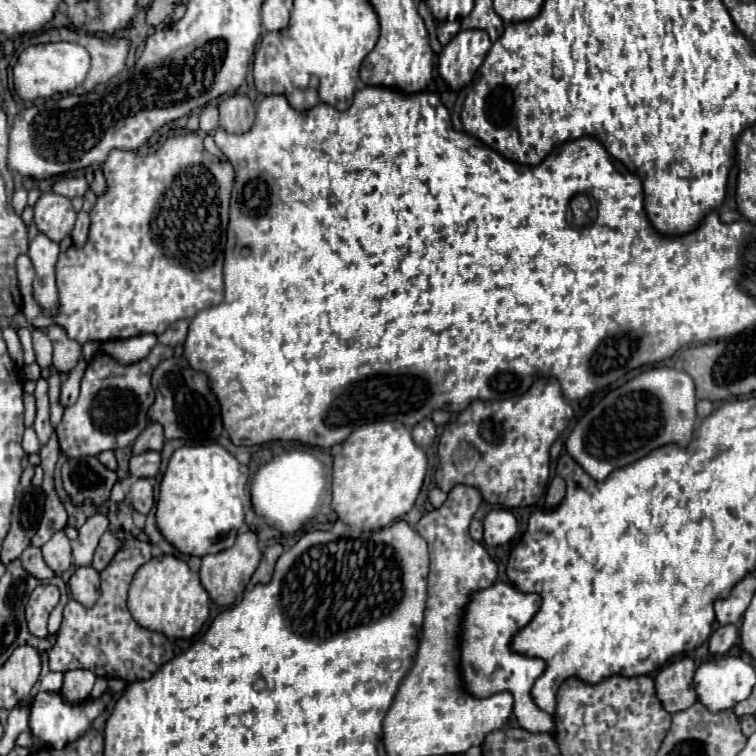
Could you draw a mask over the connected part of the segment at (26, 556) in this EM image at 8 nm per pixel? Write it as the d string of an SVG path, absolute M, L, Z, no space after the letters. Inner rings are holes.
M28 546L28 548L22 552L20 560L22 560L24 570L26 570L28 574L32 574L34 578L38 578L38 580L48 580L48 578L54 576L52 568L44 562L42 550L40 550L38 546Z

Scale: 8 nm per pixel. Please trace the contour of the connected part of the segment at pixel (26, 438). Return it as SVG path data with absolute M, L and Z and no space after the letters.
M33 427L25 429L22 439L22 447L27 454L39 453L41 445Z

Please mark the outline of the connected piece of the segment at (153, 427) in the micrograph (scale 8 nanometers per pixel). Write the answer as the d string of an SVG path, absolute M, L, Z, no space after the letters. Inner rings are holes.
M148 424L140 438L136 438L136 442L132 444L132 454L142 454L148 450L156 450L160 452L164 444L164 436L162 436L162 426L160 424Z

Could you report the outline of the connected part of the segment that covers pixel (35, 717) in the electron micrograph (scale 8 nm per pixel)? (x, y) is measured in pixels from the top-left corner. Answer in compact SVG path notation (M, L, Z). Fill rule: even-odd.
M38 692L30 706L30 720L28 720L30 732L34 738L42 740L44 744L52 746L54 750L60 750L68 742L80 738L90 728L92 720L104 712L108 702L110 702L110 694L102 694L98 700L86 700L82 704L68 704L56 692Z

